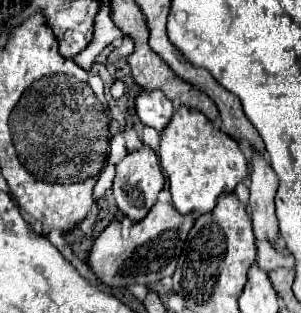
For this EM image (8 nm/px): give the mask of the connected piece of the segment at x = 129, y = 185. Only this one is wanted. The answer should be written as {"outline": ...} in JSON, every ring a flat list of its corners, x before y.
{"outline":[[139,148,139,150,129,152,115,168,117,168,117,176,113,180,115,204,117,204,117,208,121,210,123,216,127,216,131,222,139,222,151,210,151,206,157,200,157,194,165,186,165,176,159,168,157,154,149,148]]}

